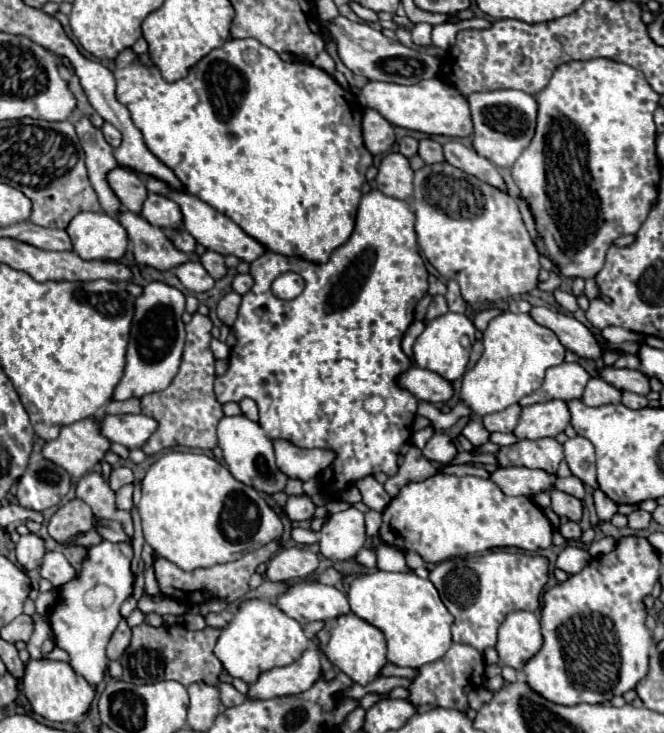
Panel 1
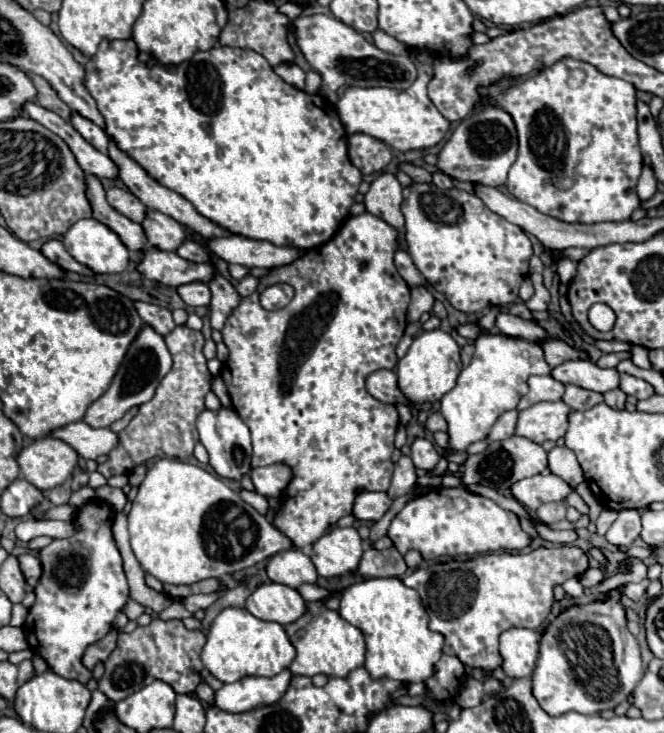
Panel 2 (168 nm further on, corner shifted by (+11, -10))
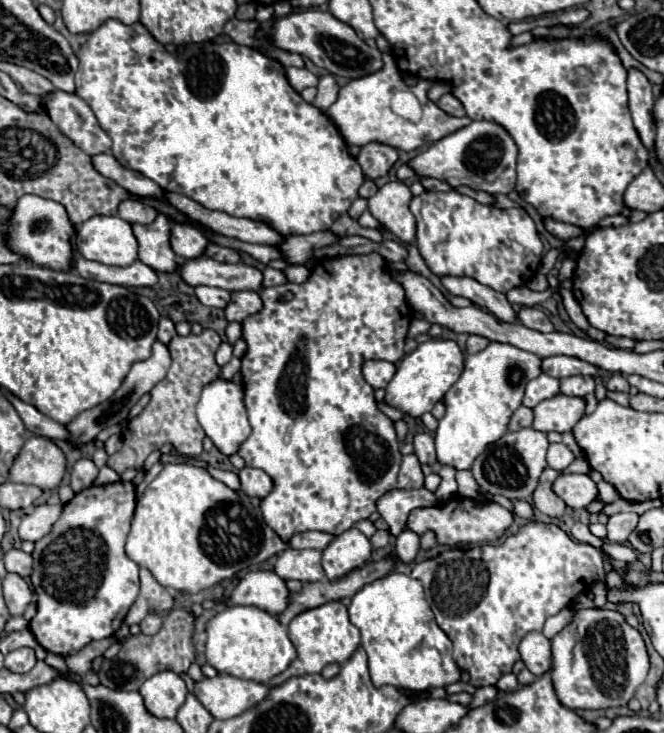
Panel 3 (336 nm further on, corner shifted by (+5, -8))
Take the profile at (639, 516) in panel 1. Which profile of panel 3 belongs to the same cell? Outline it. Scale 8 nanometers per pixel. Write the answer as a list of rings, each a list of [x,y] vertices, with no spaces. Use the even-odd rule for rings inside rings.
[[[629,512],[629,514],[613,514],[607,522],[607,538],[609,542],[617,542],[623,544],[627,542],[629,534],[637,528],[639,522],[639,514]]]

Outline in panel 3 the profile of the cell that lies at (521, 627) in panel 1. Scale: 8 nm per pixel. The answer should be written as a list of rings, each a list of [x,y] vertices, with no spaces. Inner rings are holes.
[[[529,632],[519,642],[519,654],[527,670],[535,676],[543,674],[551,666],[551,642],[541,632]]]

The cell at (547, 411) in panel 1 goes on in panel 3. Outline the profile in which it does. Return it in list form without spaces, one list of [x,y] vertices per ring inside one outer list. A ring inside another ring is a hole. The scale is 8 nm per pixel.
[[[557,394],[555,398],[547,398],[533,408],[533,428],[539,432],[569,432],[575,422],[585,414],[583,398],[571,398],[565,394]]]

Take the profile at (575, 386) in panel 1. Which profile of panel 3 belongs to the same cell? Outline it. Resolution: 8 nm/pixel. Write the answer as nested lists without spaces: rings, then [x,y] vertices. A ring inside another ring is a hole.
[[[541,374],[541,376],[537,376],[535,380],[531,380],[531,382],[527,384],[523,404],[525,404],[527,408],[533,408],[533,406],[537,406],[541,400],[553,398],[553,396],[557,396],[557,394],[559,394],[559,380],[553,378],[553,376]]]

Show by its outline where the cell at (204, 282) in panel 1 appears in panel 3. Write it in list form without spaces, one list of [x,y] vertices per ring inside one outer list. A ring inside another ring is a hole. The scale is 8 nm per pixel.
[[[195,286],[195,294],[197,294],[197,298],[199,298],[201,304],[213,306],[213,308],[225,308],[225,304],[231,298],[227,290],[211,288],[211,286]]]

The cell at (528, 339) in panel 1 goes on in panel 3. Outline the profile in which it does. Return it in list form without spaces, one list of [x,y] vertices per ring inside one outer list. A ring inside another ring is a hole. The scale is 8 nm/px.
[[[491,342],[479,354],[467,356],[461,378],[449,388],[443,398],[447,412],[439,420],[439,428],[435,432],[439,462],[449,464],[457,470],[471,468],[471,462],[489,444],[497,442],[507,432],[507,422],[511,414],[521,406],[527,382],[539,374],[541,358],[511,344]]]

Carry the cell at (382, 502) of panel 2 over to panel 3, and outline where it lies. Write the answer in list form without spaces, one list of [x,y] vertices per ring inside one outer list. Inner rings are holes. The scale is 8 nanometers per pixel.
[[[427,488],[419,490],[389,490],[377,500],[377,512],[381,518],[389,524],[389,530],[393,536],[399,536],[405,528],[407,514],[421,506],[433,506],[437,504],[435,494],[431,494]]]

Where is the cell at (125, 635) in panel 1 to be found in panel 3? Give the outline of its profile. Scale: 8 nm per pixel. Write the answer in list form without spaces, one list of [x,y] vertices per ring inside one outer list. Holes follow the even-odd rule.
[[[111,636],[111,638],[105,638],[105,640],[99,640],[99,642],[91,642],[91,644],[87,644],[83,650],[79,650],[77,654],[67,656],[65,662],[67,662],[69,670],[75,672],[75,674],[79,674],[79,676],[87,674],[91,662],[93,662],[97,656],[103,656],[103,652],[105,652],[113,642],[115,642],[113,636]]]

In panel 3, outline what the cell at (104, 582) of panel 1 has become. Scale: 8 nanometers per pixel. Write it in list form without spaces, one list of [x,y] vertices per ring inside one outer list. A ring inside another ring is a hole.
[[[115,482],[105,486],[89,486],[73,496],[63,506],[61,518],[53,530],[35,542],[31,582],[39,596],[37,614],[29,622],[29,630],[37,642],[53,654],[71,656],[93,640],[113,636],[123,624],[127,610],[139,594],[139,566],[127,556],[125,542],[129,536],[129,522],[135,510],[135,488],[131,482]]]

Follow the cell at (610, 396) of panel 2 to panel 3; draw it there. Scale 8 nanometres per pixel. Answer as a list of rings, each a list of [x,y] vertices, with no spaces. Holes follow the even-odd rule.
[[[613,374],[609,380],[607,380],[607,390],[611,390],[611,392],[629,392],[629,384],[627,384],[627,380],[625,380],[625,376],[623,374]]]

